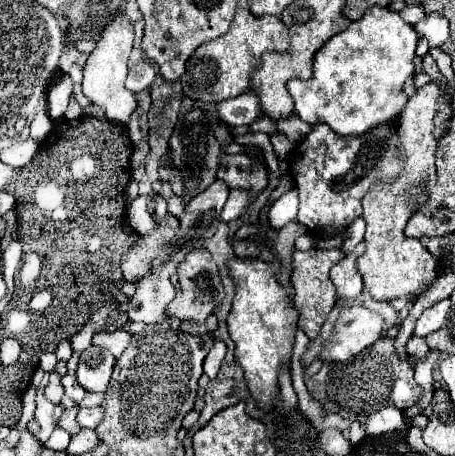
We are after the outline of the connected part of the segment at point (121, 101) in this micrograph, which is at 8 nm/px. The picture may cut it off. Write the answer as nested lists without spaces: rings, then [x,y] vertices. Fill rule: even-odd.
[[[115,18],[105,30],[101,40],[97,42],[97,48],[89,54],[87,64],[83,68],[83,94],[89,98],[91,104],[99,106],[105,110],[105,116],[111,122],[127,124],[131,112],[137,106],[135,94],[125,88],[125,78],[127,78],[127,58],[133,46],[133,30],[127,30],[129,22],[125,18]]]

